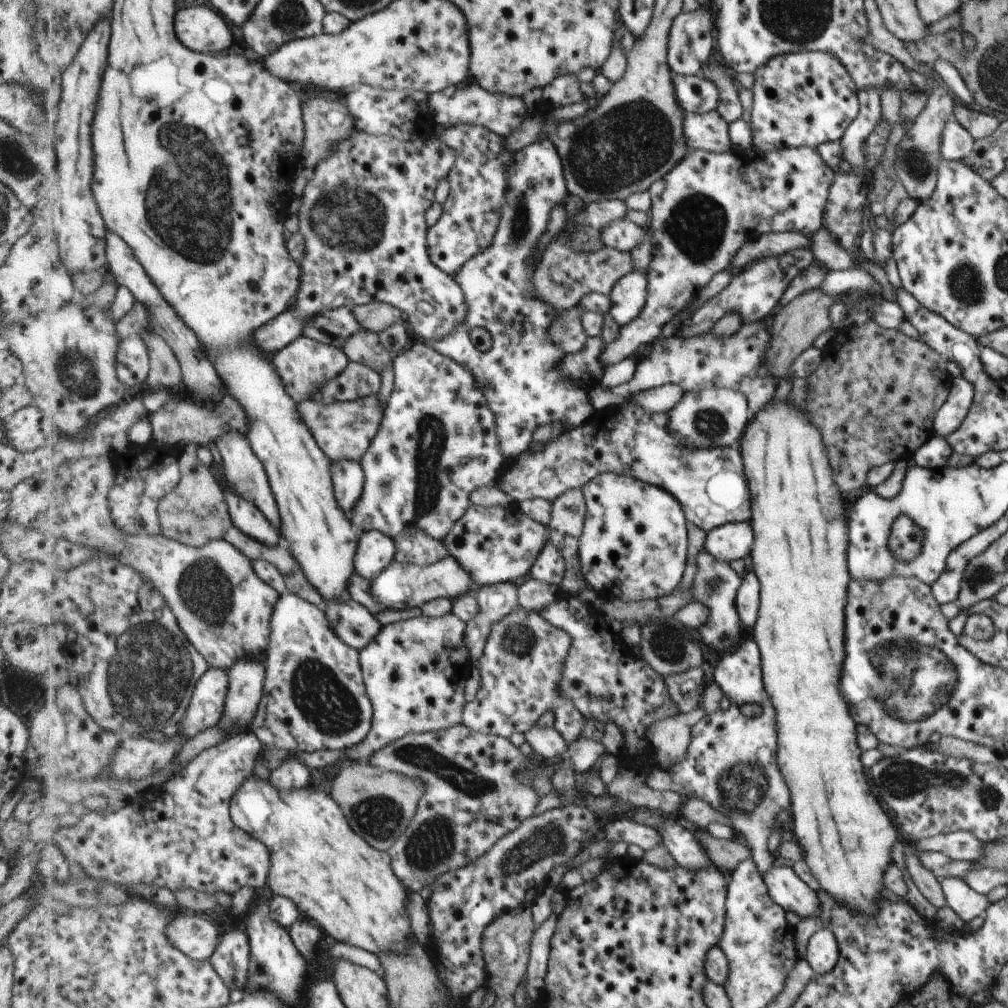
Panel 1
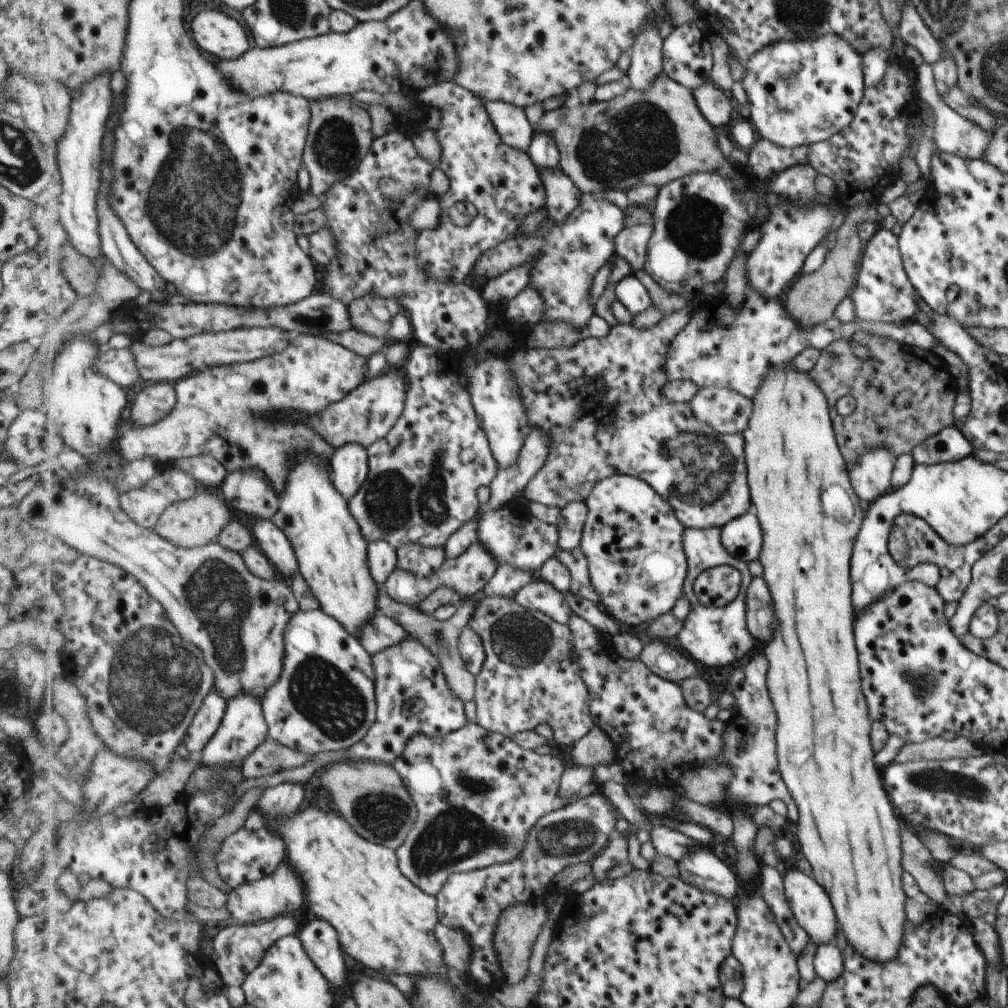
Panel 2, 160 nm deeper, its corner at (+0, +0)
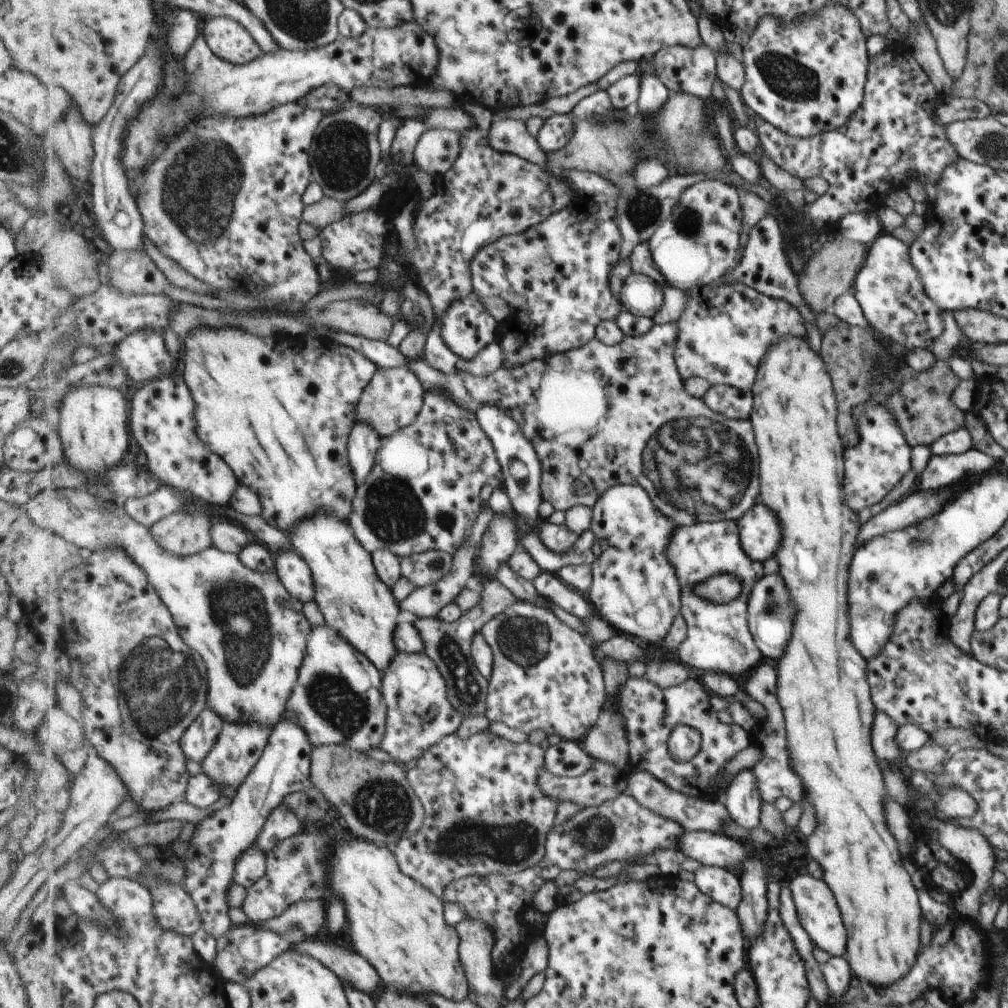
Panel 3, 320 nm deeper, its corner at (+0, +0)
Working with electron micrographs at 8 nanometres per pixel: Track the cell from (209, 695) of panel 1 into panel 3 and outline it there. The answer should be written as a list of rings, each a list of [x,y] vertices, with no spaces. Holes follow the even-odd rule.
[[[210,705],[207,706],[181,739],[186,757],[202,764],[215,748],[224,724],[216,711]]]

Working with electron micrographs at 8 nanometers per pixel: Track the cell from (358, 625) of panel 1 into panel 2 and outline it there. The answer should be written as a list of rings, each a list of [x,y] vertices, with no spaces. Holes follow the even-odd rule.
[[[387,615],[375,616],[362,631],[359,640],[373,656],[386,648],[403,642],[410,636],[408,630]]]

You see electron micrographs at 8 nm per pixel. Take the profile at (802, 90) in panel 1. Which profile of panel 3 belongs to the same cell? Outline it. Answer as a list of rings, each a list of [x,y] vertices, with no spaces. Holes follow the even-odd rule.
[[[834,2],[827,3],[810,13],[807,13],[800,19],[790,20],[788,23],[779,22],[774,19],[773,15],[762,16],[756,24],[756,27],[751,31],[749,36],[746,36],[742,45],[742,67],[744,70],[744,83],[738,90],[741,95],[741,100],[747,108],[750,108],[750,113],[757,115],[761,120],[771,123],[778,130],[790,134],[792,137],[812,137],[817,133],[830,131],[841,126],[852,114],[859,108],[862,101],[864,84],[866,81],[866,72],[868,65],[867,37],[861,30],[860,22],[854,15],[854,12],[843,3]]]

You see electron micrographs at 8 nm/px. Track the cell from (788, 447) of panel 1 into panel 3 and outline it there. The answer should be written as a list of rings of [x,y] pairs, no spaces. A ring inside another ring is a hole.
[[[787,335],[781,337],[773,345],[769,346],[769,354],[765,354],[765,362],[761,362],[761,374],[757,375],[757,386],[752,386],[751,392],[753,398],[757,398],[757,410],[753,410],[753,434],[757,434],[757,450],[761,450],[761,502],[769,506],[775,514],[781,514],[781,522],[785,522],[785,530],[789,530],[789,538],[785,538],[785,546],[781,546],[781,554],[777,554],[779,562],[779,574],[785,574],[785,582],[789,582],[789,590],[793,590],[793,602],[797,602],[797,638],[793,638],[793,646],[789,646],[789,654],[777,662],[777,670],[781,670],[781,706],[785,706],[785,722],[789,722],[789,742],[793,742],[793,766],[801,770],[801,778],[805,778],[805,792],[811,798],[811,804],[817,814],[817,830],[807,838],[805,848],[809,856],[821,866],[823,870],[823,880],[837,890],[837,902],[841,902],[841,914],[845,914],[845,926],[849,926],[849,942],[847,942],[847,952],[845,958],[851,967],[855,983],[860,983],[872,990],[883,989],[893,985],[900,978],[909,974],[916,962],[917,950],[919,950],[919,922],[921,922],[921,912],[917,906],[917,894],[911,886],[912,880],[909,880],[899,852],[897,844],[887,832],[885,820],[881,816],[883,808],[883,784],[881,784],[881,774],[875,764],[871,746],[869,746],[869,728],[874,721],[873,705],[869,700],[869,691],[867,682],[865,682],[865,660],[855,652],[847,638],[847,604],[845,604],[845,578],[847,578],[847,564],[853,554],[853,542],[856,542],[857,536],[857,516],[843,504],[841,500],[841,478],[843,478],[843,460],[841,460],[841,443],[835,430],[835,396],[831,390],[831,379],[827,375],[827,369],[819,352],[813,351],[806,341],[806,337],[794,337]]]

